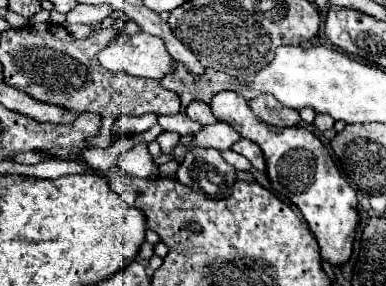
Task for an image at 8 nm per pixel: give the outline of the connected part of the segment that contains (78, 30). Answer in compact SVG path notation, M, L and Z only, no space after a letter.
M74 24L74 26L68 28L68 30L70 30L70 34L72 34L74 38L84 40L84 38L88 38L90 34L94 34L94 32L100 30L100 28L92 28L92 26L84 26L84 24Z

